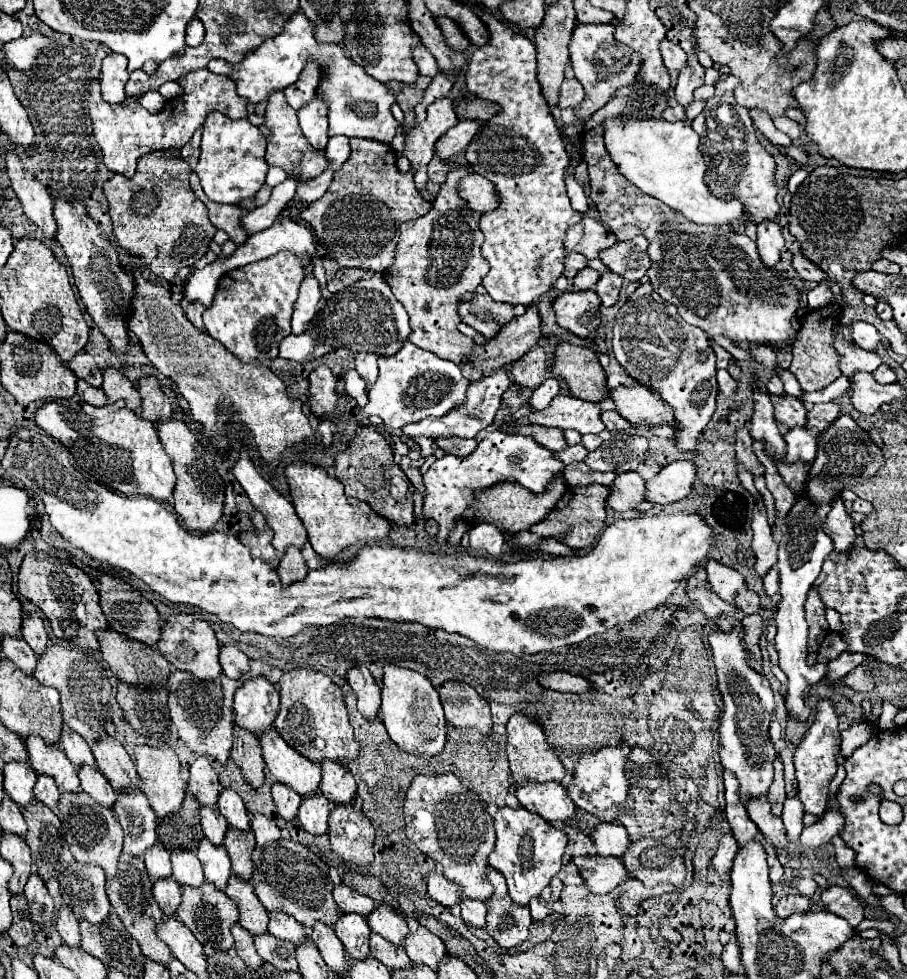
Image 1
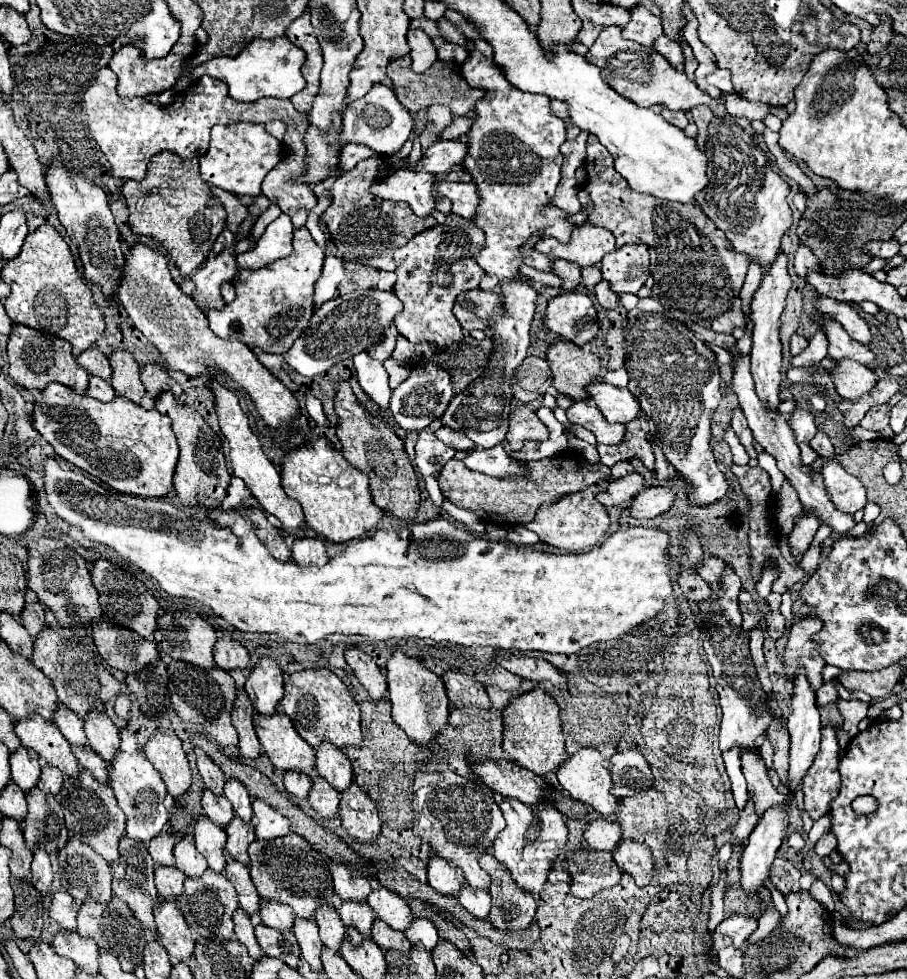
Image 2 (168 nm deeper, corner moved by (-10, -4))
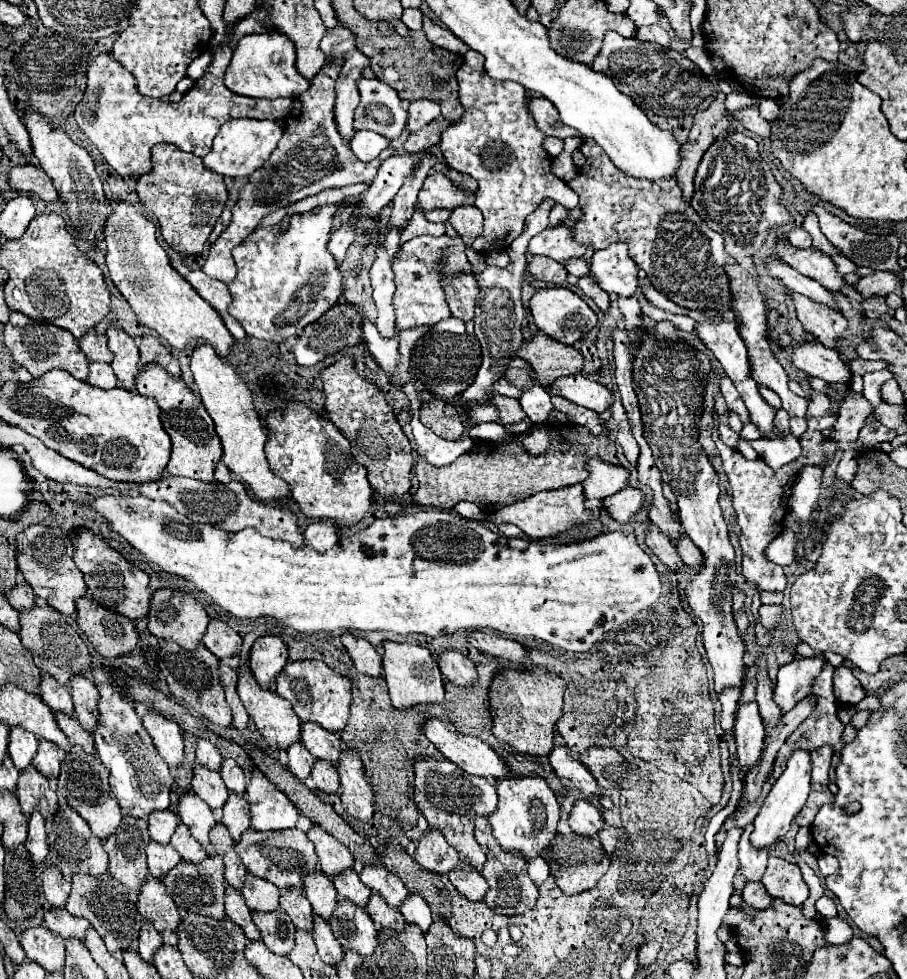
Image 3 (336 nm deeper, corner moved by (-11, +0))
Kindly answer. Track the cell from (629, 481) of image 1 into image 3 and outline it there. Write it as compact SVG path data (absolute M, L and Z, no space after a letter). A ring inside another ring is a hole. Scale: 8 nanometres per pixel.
M600 460L588 462L590 476L582 482L586 498L606 498L628 486L628 470L622 466L606 464Z

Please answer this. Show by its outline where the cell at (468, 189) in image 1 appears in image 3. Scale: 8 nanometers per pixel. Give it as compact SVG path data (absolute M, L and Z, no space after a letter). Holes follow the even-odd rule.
M442 172L430 174L424 180L422 190L418 194L418 206L422 210L430 210L430 208L448 208L448 210L454 210L454 208L466 204L468 200L470 200L470 192L458 188Z

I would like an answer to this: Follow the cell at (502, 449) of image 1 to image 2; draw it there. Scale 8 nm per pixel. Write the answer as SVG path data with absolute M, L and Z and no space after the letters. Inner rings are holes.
M501 444L489 450L475 450L463 462L467 468L483 472L487 476L497 476L497 478L507 478L507 476L517 476L517 474L527 476L527 466L523 462L513 460L509 454L505 454Z

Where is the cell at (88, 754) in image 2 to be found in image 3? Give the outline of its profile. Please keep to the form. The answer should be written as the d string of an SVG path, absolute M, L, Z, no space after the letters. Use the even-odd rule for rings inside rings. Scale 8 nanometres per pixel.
M56 714L56 722L58 722L60 730L62 730L74 744L82 746L84 752L96 756L96 752L94 752L94 738L92 738L92 734L88 734L88 732L78 724L78 720L74 720L74 718L70 718L70 716L60 716L60 714Z

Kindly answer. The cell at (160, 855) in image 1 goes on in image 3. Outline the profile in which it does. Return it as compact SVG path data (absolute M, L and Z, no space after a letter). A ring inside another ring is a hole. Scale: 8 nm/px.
M170 810L162 812L152 812L148 816L148 828L150 828L150 838L158 844L170 844L170 838L178 826L178 818Z

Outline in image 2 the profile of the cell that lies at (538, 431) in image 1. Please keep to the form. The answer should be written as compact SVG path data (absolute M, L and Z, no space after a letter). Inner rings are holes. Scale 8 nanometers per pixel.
M515 406L509 416L507 442L513 450L521 450L525 440L545 440L549 430L539 422L537 414L529 406Z

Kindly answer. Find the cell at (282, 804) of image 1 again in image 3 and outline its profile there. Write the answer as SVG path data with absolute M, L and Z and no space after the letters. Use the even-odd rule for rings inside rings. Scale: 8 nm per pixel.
M302 744L290 746L290 750L288 750L288 768L298 780L306 780L310 776L310 770L312 770L314 762L316 762L314 756Z

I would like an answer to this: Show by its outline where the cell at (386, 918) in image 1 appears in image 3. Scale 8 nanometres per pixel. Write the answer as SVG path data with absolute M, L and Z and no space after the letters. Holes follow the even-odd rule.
M382 864L364 866L364 870L360 874L360 880L372 892L378 892L386 900L386 904L390 904L390 908L394 908L394 910L398 910L402 906L402 900L406 900L406 896L408 896L408 890L400 882L400 878L396 874L392 874Z

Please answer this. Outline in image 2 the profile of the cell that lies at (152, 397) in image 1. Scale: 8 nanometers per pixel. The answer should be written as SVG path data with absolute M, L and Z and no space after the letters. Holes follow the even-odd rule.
M149 362L149 364L143 366L141 382L143 382L143 386L145 386L145 390L151 398L159 396L163 390L175 392L175 398L179 398L181 392L183 392L181 386L165 372L165 368L159 362Z

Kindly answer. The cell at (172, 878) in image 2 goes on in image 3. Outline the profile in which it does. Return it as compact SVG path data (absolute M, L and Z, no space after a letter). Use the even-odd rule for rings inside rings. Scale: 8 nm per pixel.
M150 842L146 846L146 854L148 854L148 872L154 878L164 878L166 872L170 872L180 862L180 856L172 846L162 846L158 842Z

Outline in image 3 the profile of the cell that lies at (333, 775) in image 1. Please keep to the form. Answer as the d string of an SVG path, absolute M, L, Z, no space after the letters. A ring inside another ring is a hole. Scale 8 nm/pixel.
M302 724L302 744L312 752L314 758L326 760L334 766L338 766L342 748L340 738L334 732L326 732L320 724Z

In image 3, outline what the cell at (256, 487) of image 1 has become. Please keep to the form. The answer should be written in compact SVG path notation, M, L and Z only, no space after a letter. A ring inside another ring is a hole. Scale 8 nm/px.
M202 344L200 348L194 350L190 370L192 370L194 382L200 390L202 402L204 402L208 414L212 416L212 420L216 424L216 432L222 440L222 446L224 446L222 462L250 486L250 490L254 492L254 496L258 500L262 500L262 502L286 500L290 494L290 488L282 478L274 476L268 466L266 452L264 452L268 438L266 438L262 424L254 412L252 394L248 390L246 382L208 344Z

